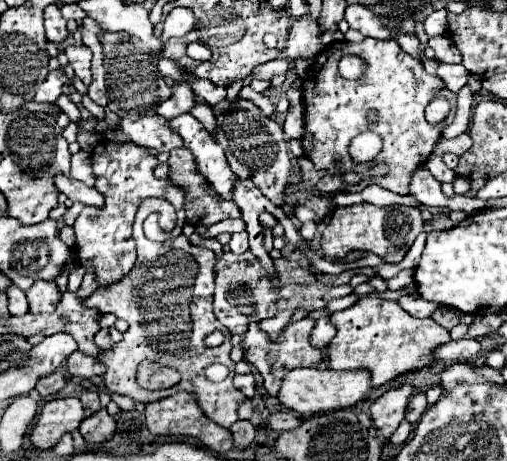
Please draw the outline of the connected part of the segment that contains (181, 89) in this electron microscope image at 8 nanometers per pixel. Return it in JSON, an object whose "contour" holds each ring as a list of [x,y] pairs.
{"contour":[[[175,83],[173,85],[173,97],[167,99],[165,103],[159,105],[157,113],[161,117],[165,117],[167,121],[171,121],[173,117],[177,115],[183,115],[183,113],[189,113],[189,109],[195,105],[195,95],[193,91],[189,89],[189,85],[185,83]]]}

